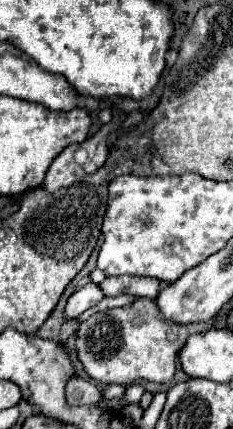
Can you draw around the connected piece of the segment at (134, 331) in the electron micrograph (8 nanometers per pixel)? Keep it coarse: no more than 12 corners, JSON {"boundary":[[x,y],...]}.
{"boundary":[[155,300],[81,322],[77,356],[101,384],[173,380],[191,334]]}

